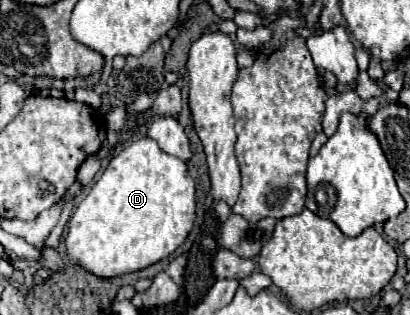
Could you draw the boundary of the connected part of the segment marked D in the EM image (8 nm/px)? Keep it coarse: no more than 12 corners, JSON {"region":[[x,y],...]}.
{"region":[[142,137],[110,159],[64,243],[116,277],[196,219],[188,167]]}

